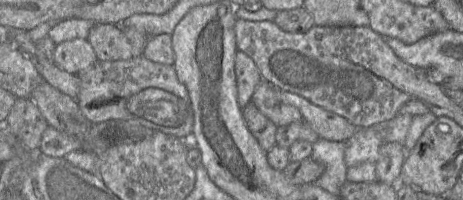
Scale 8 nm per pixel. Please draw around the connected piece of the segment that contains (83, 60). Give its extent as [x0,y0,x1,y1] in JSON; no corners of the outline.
[53,38,97,75]

